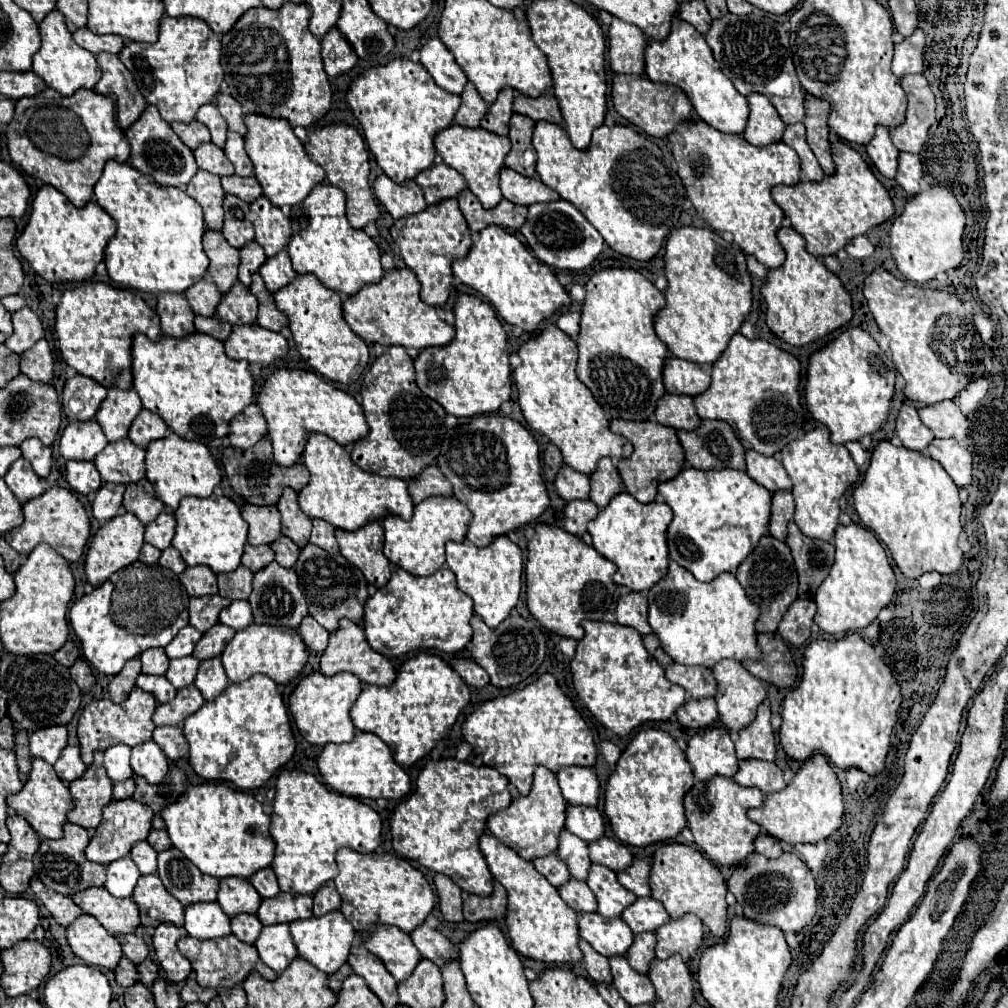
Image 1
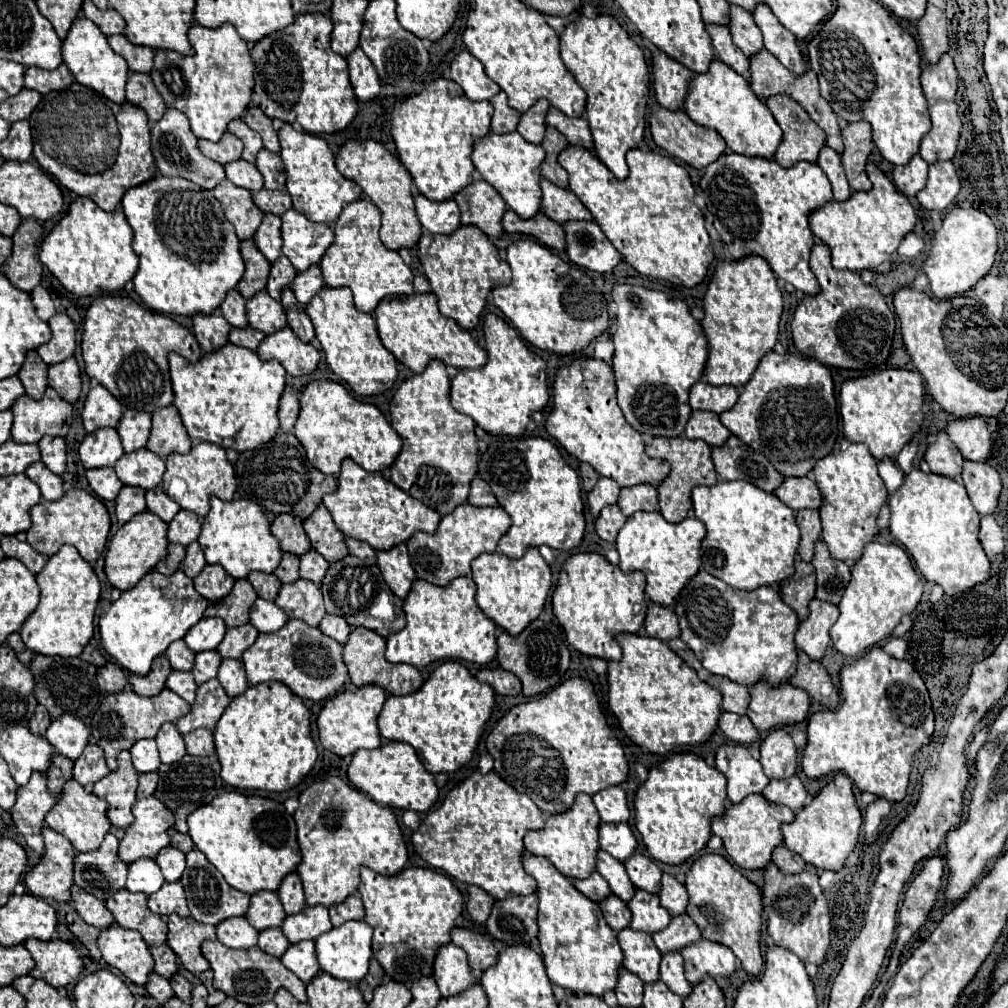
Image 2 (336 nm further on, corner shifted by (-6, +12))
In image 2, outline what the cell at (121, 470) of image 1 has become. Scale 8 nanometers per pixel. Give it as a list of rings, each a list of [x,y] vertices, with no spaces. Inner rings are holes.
[[[137,449],[133,453],[125,453],[115,463],[115,473],[125,485],[135,485],[141,489],[153,489],[161,483],[165,473],[165,463],[159,455],[149,449]]]

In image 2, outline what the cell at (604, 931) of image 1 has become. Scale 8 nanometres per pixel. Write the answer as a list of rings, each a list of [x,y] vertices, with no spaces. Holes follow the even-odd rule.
[[[625,927],[617,933],[621,951],[623,951],[623,967],[635,975],[639,975],[645,983],[659,979],[659,961],[661,953],[655,947],[651,935],[643,931],[635,931]]]

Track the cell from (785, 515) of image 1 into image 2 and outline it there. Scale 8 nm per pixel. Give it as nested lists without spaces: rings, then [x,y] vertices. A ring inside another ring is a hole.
[[[801,509],[801,511],[797,511],[797,525],[799,525],[799,531],[801,531],[797,553],[799,553],[799,557],[803,561],[811,561],[813,545],[821,535],[819,511],[817,509]]]

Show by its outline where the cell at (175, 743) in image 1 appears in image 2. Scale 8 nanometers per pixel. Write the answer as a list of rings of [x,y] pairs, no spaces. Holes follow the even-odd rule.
[[[197,729],[197,731],[185,733],[185,735],[183,735],[183,741],[185,741],[187,753],[191,753],[191,755],[205,757],[205,755],[213,755],[213,753],[215,753],[213,733],[207,731],[207,729]]]

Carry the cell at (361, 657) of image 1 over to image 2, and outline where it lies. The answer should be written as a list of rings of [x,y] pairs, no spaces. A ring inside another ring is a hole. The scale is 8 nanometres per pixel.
[[[355,627],[351,631],[347,643],[343,645],[343,661],[347,665],[349,679],[355,687],[375,683],[383,687],[389,695],[407,695],[423,685],[423,677],[415,667],[405,663],[391,663],[385,659],[385,639],[377,631],[367,627]]]

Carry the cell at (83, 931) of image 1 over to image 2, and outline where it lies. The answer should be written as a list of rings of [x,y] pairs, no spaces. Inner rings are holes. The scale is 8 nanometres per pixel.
[[[113,923],[113,925],[109,925],[107,929],[103,929],[103,931],[99,933],[99,937],[97,937],[97,947],[99,947],[103,959],[105,959],[111,967],[119,969],[129,981],[133,981],[135,985],[145,985],[145,983],[147,983],[147,975],[153,971],[153,957],[151,957],[151,953],[149,953],[147,943],[143,941],[143,937],[141,937],[137,931],[133,931],[133,929],[123,929],[123,927],[119,927],[117,923]]]

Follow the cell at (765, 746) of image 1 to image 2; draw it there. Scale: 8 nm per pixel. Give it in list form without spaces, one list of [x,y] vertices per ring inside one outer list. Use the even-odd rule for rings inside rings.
[[[777,727],[767,733],[767,737],[761,741],[759,747],[759,761],[763,765],[763,771],[767,777],[791,777],[795,775],[797,767],[797,749],[791,741],[787,729]]]

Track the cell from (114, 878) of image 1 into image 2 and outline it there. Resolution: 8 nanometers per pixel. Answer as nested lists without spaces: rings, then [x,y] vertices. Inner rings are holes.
[[[139,859],[129,863],[127,873],[127,889],[129,891],[141,891],[145,895],[155,893],[165,883],[159,865],[153,859]]]

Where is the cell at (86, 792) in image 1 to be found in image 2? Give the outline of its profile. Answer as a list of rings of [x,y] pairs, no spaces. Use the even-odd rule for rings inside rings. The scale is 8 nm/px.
[[[129,751],[117,755],[117,769],[93,785],[93,793],[109,803],[107,819],[115,827],[127,827],[133,821],[131,805],[135,803],[137,771],[131,765]]]

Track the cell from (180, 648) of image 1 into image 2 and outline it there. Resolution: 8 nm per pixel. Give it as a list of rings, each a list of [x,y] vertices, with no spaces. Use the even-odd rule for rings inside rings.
[[[203,617],[195,627],[191,627],[191,631],[187,631],[183,641],[187,643],[187,647],[191,651],[199,653],[199,651],[215,649],[219,645],[219,641],[223,639],[225,631],[227,631],[227,627],[225,627],[223,619],[219,619],[219,617]]]

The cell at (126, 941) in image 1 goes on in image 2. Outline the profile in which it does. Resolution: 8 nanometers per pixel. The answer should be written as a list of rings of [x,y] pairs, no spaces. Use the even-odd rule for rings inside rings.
[[[153,945],[149,947],[151,949],[151,955],[155,959],[155,973],[163,975],[163,977],[171,977],[173,973],[177,973],[177,957],[175,953],[171,951],[169,945]]]

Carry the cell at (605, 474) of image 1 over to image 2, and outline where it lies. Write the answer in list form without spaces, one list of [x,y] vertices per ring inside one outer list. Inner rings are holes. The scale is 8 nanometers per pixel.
[[[651,483],[621,487],[617,505],[625,517],[633,515],[635,511],[657,511],[657,489]]]

